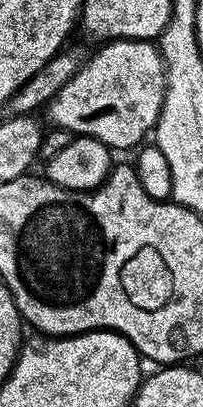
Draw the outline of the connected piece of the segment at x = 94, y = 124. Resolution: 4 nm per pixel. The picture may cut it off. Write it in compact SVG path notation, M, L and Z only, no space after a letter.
M114 39L98 47L101 48L90 60L88 58L82 62L73 78L48 102L49 123L54 128L69 130L74 137L98 139L114 152L125 151L133 146L136 148L141 143L140 139L156 128L161 115L165 100L165 62L161 59L160 50L152 42L143 39Z

